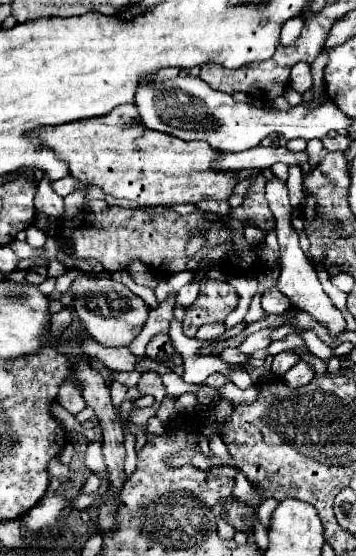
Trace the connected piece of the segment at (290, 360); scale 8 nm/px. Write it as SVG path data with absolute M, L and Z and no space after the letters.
M283 351L273 356L271 370L275 375L283 377L284 374L300 360L301 358L297 353L293 351Z

